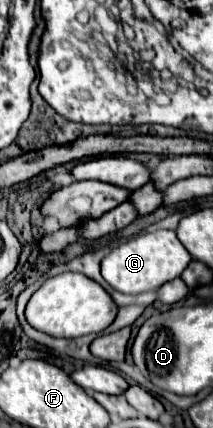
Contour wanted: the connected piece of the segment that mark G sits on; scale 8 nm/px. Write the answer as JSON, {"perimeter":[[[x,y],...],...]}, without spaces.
{"perimeter":[[[158,229],[158,231],[139,233],[128,239],[126,243],[112,249],[102,259],[102,277],[104,281],[120,291],[120,293],[144,293],[158,289],[162,283],[180,277],[186,265],[192,261],[190,253],[178,241],[174,231]]]}

